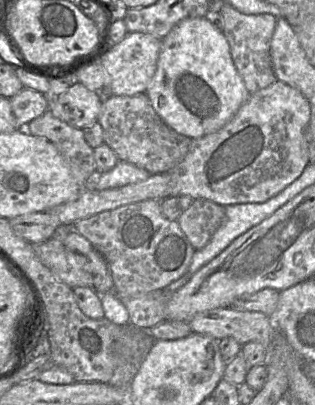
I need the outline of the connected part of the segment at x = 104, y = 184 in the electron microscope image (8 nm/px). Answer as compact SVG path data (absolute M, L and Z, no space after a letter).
M118 160L115 167L106 173L97 173L96 171L92 174L91 188L85 189L96 189L106 190L122 187L129 184L138 183L149 178L151 174L131 163Z

